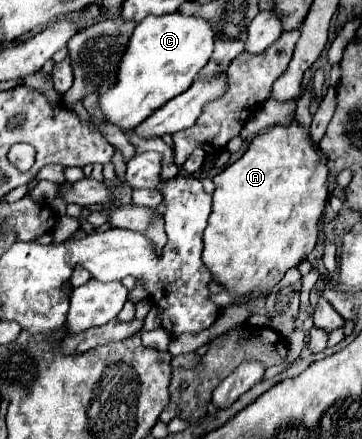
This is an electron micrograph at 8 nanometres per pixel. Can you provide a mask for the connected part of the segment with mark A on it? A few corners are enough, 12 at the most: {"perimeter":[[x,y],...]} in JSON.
{"perimeter":[[292,122],[216,178],[202,260],[234,296],[316,246],[328,156]]}

